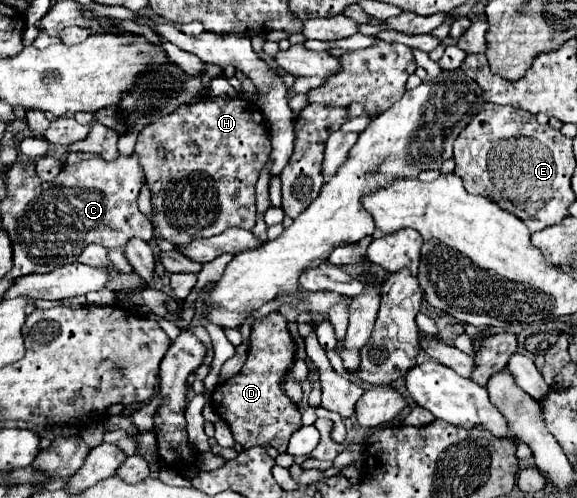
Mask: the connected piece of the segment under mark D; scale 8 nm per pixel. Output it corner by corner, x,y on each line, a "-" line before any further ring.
274,311
266,319
258,319
252,325
248,359
238,375
220,383
212,393
214,411
230,425
236,443
244,449
254,445
270,445
280,453
286,453
288,441
294,431
302,427
300,413
286,393
280,391
280,381
288,373
294,361
294,339
286,327
286,319

